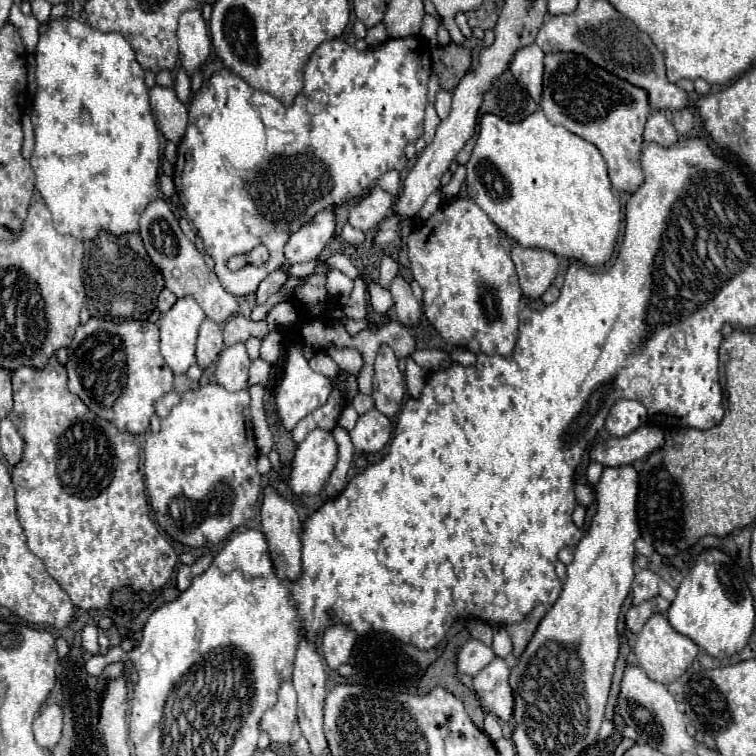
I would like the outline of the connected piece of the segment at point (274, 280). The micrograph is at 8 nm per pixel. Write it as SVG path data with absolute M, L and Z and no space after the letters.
M283 266L283 268L271 272L271 274L259 284L259 288L257 288L257 292L255 292L255 302L257 302L257 304L267 302L267 298L269 298L271 294L275 294L275 292L285 284L285 280L287 280L285 270L287 270L287 266Z

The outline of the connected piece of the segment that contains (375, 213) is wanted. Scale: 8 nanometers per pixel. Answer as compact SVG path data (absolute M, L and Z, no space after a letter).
M375 186L367 198L363 198L351 212L349 212L349 224L357 230L373 230L381 224L383 216L387 216L387 208L391 208L391 196Z

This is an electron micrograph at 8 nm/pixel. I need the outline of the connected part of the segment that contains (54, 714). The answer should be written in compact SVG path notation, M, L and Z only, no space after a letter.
M57 704L45 706L33 722L35 740L41 748L47 750L51 750L59 742L61 730L63 730L63 710Z

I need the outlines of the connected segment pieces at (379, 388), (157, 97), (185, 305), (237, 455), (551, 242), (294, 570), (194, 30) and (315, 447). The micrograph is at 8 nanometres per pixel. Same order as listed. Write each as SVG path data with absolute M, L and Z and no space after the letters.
M383 344L375 360L375 378L373 378L375 408L387 418L391 418L399 412L403 396L405 396L405 378L397 368L393 348Z
M155 86L151 90L151 110L163 136L173 144L179 144L187 130L187 106L179 102L171 88Z
M179 298L159 320L161 354L175 374L185 374L195 364L195 340L205 318L201 306L191 298Z
M207 384L197 390L185 392L181 398L177 392L169 392L159 402L155 402L155 412L149 418L149 422L154 432L152 430L147 432L144 443L142 438L137 438L141 441L141 444L139 443L139 472L145 484L149 516L153 520L152 513L155 514L161 528L173 540L185 546L193 546L193 548L215 546L221 540L225 540L233 532L233 528L245 524L247 520L255 516L255 504L261 494L261 474L257 472L259 452L253 438L247 390L227 392L219 384Z
M541 110L521 122L507 122L495 114L483 114L479 136L465 168L469 198L517 244L545 248L589 266L601 266L611 258L621 226L621 204L613 194L605 160L591 142L563 126L551 124Z
M267 486L263 490L263 504L261 504L261 530L267 536L271 560L275 564L277 576L281 580L297 580L301 576L301 544L299 544L299 528L301 520L289 500L285 500L277 488Z
M187 10L179 16L179 52L181 52L181 66L187 76L193 76L209 58L211 40L207 32L207 24L201 18L199 10Z
M315 428L295 450L289 474L291 490L295 494L315 496L325 486L335 464L337 444L333 434Z

